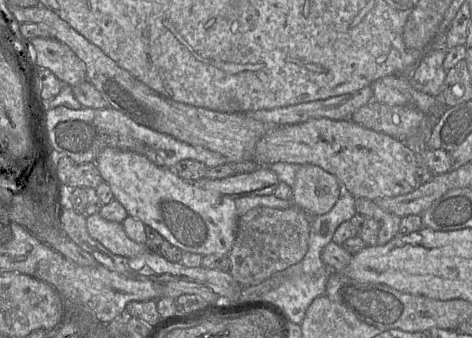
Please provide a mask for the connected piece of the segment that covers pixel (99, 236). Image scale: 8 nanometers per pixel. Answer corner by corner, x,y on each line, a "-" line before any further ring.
99,213
87,217
86,226
93,239
116,255
134,257
149,250
145,244
130,239
121,223
105,220

